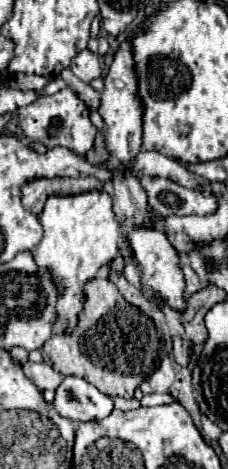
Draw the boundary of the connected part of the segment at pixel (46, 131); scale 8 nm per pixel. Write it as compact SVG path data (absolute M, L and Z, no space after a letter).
M63 88L51 96L43 94L33 104L19 108L19 124L29 140L37 140L47 148L65 146L79 154L87 154L93 148L93 140L97 134L97 128L89 120L89 108L85 108L85 104L71 88Z

